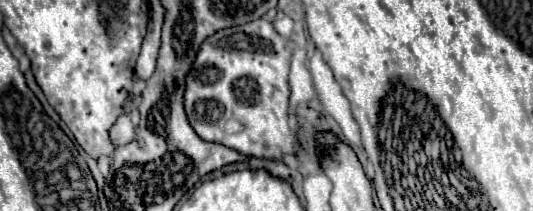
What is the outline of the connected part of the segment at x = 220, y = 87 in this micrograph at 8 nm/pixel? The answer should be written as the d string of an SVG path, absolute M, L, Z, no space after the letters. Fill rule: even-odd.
M258 19L236 27L226 27L202 41L200 51L192 63L190 73L186 75L184 91L184 109L188 123L196 135L210 143L220 143L230 149L236 149L242 155L264 157L264 159L282 159L284 153L294 153L296 135L288 127L288 71L290 71L290 47L282 39L270 21ZM230 123L240 123L240 129L234 133L226 131Z

